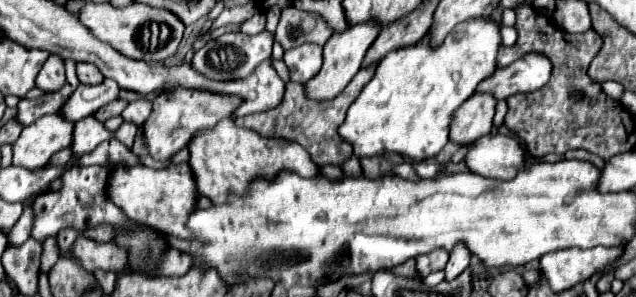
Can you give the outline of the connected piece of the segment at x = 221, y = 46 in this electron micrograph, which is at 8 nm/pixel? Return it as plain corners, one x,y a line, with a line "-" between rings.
264,30
256,36
246,36
240,32
230,32
224,34
216,40
210,40
202,50
198,50
192,56
192,66
204,74
210,80
236,80
236,78
246,78
248,74
252,74
252,70
262,64
264,60
270,58
272,54
272,44
274,38

